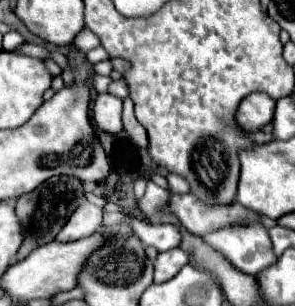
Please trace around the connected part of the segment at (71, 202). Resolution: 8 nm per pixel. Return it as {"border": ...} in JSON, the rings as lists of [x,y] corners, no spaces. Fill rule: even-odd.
{"border":[[[60,175],[54,179],[48,179],[46,183],[42,183],[38,189],[22,195],[16,203],[16,211],[18,217],[22,219],[24,231],[26,231],[26,239],[16,255],[16,261],[24,259],[26,255],[30,255],[36,247],[54,241],[58,231],[64,227],[64,223],[68,221],[68,217],[82,205],[86,203],[86,191],[84,191],[84,183],[78,177],[68,177],[68,175]]]}

